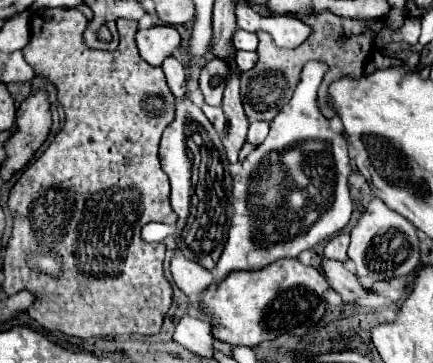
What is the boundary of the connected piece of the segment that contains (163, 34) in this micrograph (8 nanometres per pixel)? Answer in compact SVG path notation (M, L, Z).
M166 24L136 32L136 44L138 44L140 56L152 66L162 66L166 58L174 56L174 50L180 48L180 42L182 38L178 30Z

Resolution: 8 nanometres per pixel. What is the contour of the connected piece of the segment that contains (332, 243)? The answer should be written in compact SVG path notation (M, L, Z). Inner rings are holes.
M338 234L338 236L330 238L328 244L324 246L324 256L326 258L332 258L332 260L346 262L348 260L348 256L346 256L348 244L350 244L350 236L348 234Z

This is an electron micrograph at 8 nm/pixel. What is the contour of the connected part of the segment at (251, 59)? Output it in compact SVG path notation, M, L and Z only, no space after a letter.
M238 50L238 52L236 52L236 66L238 66L242 72L254 68L256 60L258 60L258 54L256 54L256 52L244 52L244 50Z

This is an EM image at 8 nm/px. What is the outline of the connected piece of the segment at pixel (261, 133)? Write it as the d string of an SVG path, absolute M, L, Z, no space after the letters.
M252 122L250 128L248 128L248 136L246 136L246 142L258 146L262 144L262 140L268 136L268 124L266 122Z

